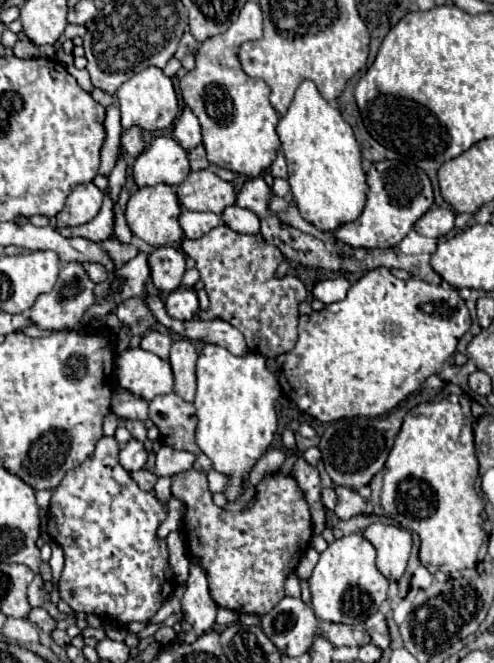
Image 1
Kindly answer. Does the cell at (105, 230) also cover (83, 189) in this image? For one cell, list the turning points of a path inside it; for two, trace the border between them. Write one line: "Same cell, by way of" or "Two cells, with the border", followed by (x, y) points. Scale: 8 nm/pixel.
Two cells, with the border (57, 227), (76, 227), (93, 220), (102, 209), (106, 192)

